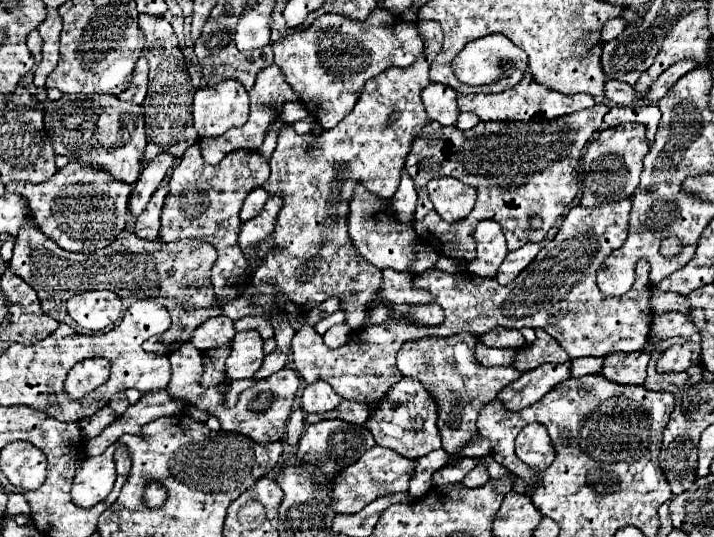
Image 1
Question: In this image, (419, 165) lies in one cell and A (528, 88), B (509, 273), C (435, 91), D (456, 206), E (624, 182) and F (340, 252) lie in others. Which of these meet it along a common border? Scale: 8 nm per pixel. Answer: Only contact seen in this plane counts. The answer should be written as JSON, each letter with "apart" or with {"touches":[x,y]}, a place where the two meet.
{"A":{"touches":[537,121]},"B":{"touches":[522,246]},"C":{"touches":[440,123]},"D":{"touches":[458,180]},"E":{"touches":[580,163]},"F":{"touches":[412,143]}}

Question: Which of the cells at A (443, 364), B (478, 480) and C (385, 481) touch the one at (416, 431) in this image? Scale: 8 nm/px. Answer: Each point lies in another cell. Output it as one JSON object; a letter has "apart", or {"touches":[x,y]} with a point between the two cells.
{"A":{"touches":[434,402]},"B":"apart","C":{"touches":[394,452]}}

